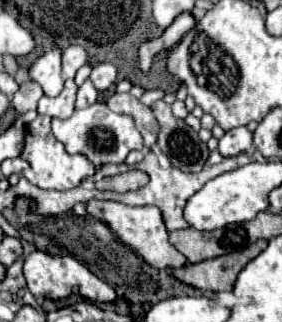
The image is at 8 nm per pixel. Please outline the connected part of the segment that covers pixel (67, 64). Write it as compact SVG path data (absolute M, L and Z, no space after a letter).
M80 45L66 47L64 53L62 53L62 77L64 79L74 79L76 71L82 65L86 65L86 59L88 59L88 55L86 55L84 47L80 47Z

